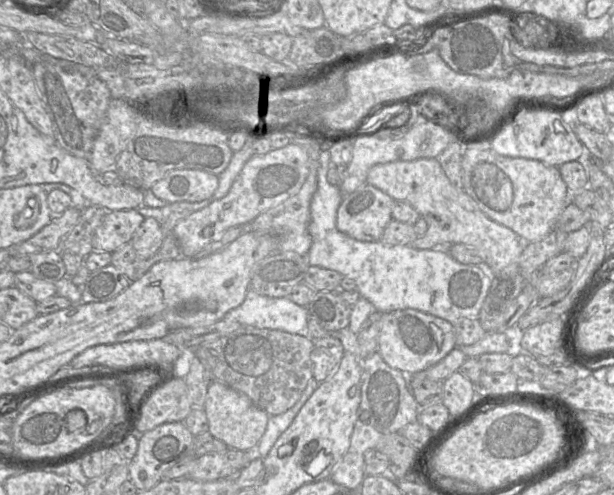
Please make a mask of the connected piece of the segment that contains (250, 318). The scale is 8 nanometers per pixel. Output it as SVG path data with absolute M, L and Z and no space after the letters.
M249 289L243 303L227 312L223 319L243 326L283 331L316 341L308 330L311 319L305 307L293 303L287 297L267 297Z

